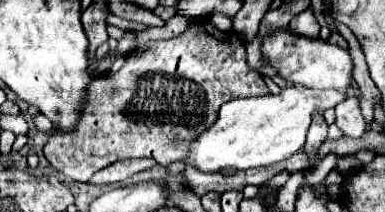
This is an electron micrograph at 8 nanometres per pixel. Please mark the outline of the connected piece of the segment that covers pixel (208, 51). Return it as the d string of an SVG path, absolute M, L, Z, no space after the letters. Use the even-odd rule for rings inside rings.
M189 26L183 34L169 40L149 41L143 50L127 56L127 62L117 74L107 74L95 78L87 92L87 106L81 112L81 120L73 132L55 132L45 144L45 158L67 178L77 182L87 182L97 170L127 158L155 158L161 166L187 158L187 150L203 130L215 124L219 108L241 96L265 96L269 88L263 78L249 70L245 60L245 44L239 36L231 34L227 40L207 34L203 26ZM187 40L187 50L183 52L181 42Z

